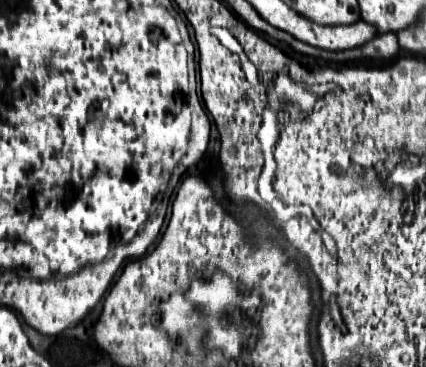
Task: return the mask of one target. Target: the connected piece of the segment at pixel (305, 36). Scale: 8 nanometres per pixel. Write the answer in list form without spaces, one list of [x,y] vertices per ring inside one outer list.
[[[300,17],[300,29],[280,29],[280,31],[286,31],[298,41],[304,41],[312,47],[326,51],[356,49],[360,45],[366,45],[368,41],[372,41],[372,37],[378,35],[376,27],[368,25],[366,21],[358,21],[344,27],[322,27],[304,17]]]

